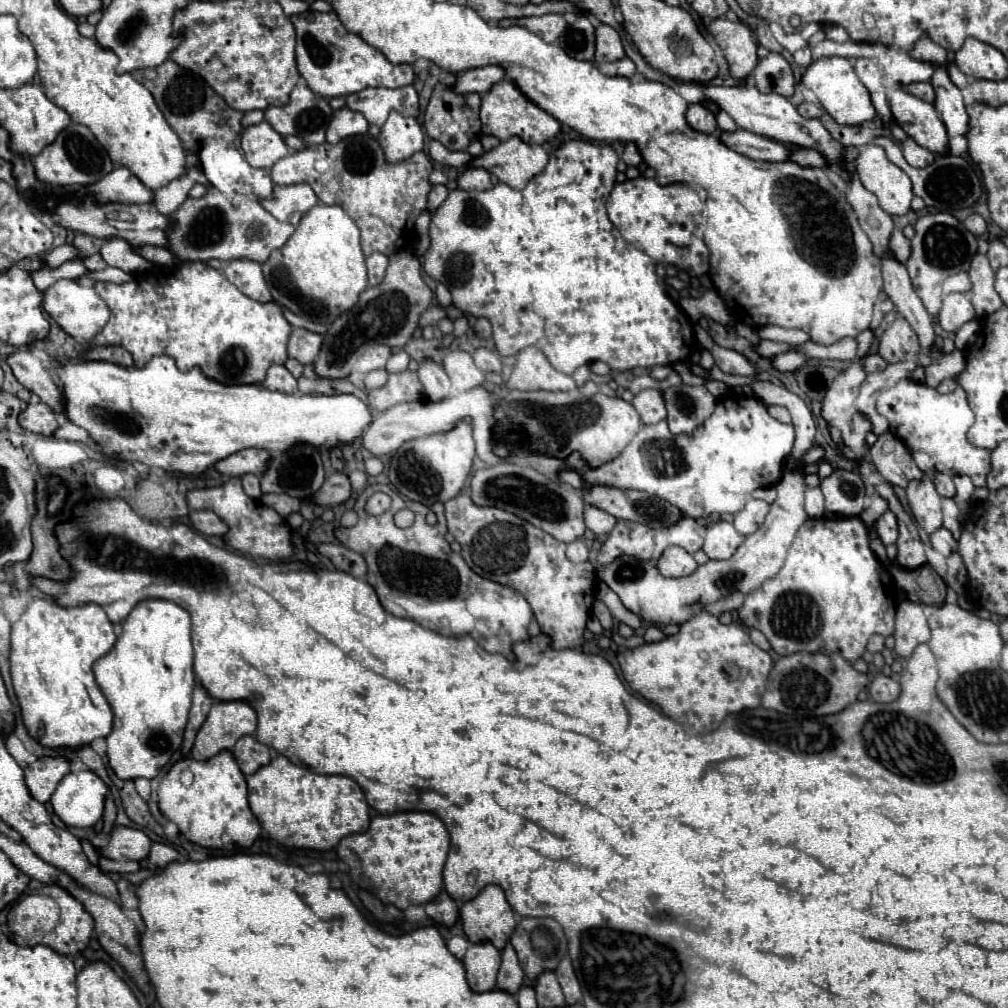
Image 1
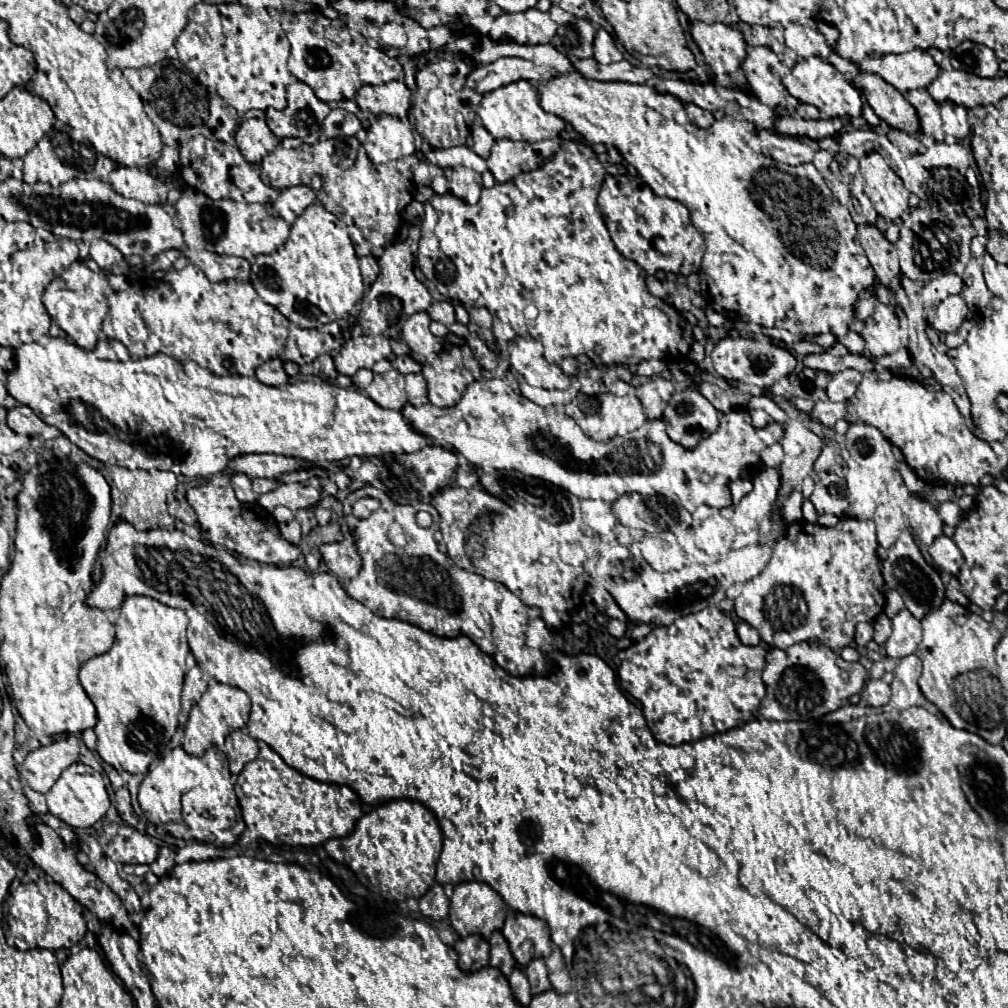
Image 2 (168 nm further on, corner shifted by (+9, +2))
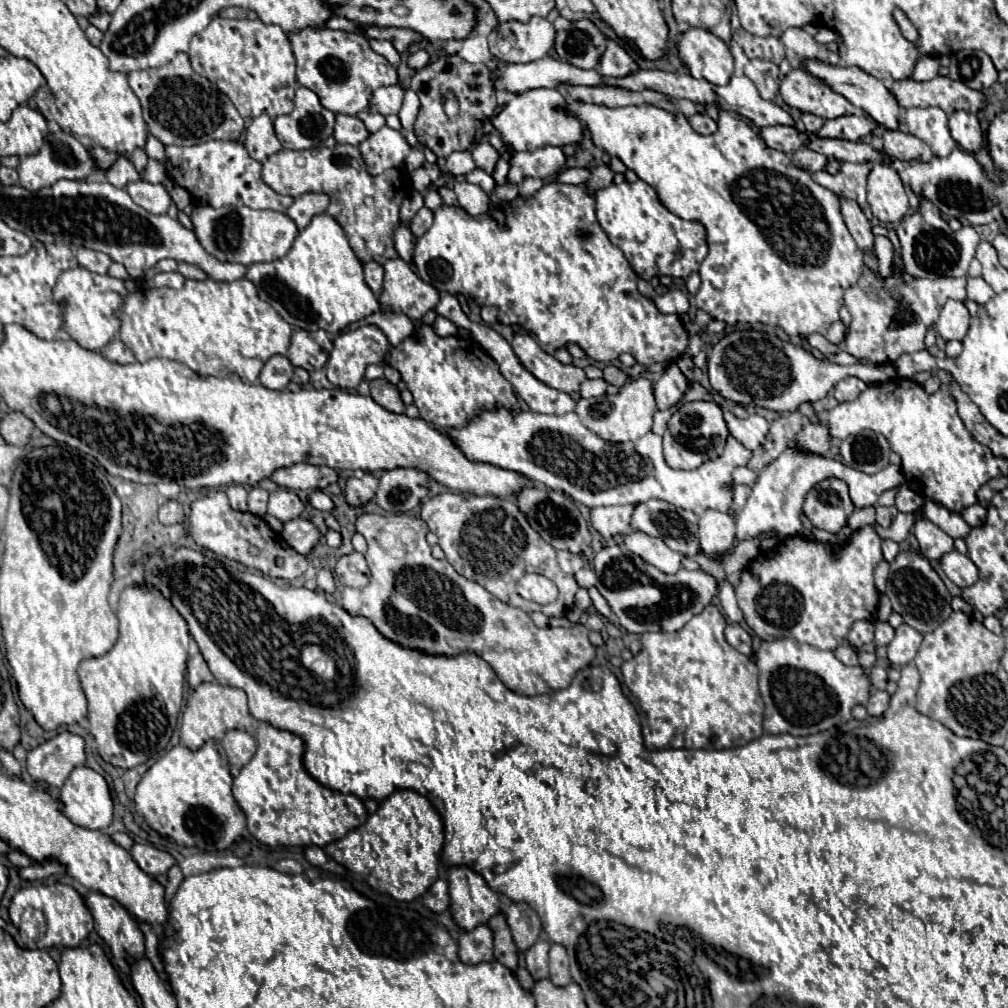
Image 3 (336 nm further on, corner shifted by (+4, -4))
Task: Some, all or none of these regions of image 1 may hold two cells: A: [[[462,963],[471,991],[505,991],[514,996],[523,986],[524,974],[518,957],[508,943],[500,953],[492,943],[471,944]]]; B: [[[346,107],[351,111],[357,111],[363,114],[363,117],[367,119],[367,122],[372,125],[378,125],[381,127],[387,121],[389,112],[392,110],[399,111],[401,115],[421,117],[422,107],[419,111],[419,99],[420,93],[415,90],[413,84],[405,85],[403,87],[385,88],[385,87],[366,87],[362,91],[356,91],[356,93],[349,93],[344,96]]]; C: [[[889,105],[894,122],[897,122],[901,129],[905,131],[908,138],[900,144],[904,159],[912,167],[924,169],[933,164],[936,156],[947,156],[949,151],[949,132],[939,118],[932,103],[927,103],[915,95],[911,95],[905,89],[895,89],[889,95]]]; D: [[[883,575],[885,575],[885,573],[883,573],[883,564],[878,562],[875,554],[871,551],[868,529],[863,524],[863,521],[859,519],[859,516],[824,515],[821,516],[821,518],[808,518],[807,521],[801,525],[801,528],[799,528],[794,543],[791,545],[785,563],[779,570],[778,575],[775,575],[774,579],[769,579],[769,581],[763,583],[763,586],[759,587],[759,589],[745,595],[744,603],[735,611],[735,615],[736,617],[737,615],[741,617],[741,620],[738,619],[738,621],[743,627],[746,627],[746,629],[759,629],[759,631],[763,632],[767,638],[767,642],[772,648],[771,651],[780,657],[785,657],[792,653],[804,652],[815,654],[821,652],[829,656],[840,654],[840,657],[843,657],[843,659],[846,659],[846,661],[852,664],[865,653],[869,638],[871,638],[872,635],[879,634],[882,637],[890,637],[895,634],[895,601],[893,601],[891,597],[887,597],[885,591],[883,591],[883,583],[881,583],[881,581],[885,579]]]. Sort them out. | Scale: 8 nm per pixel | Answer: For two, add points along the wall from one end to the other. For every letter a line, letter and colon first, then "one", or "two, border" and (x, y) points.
A: two, border (501, 953), (501, 962), (494, 984), (496, 989)
B: one
C: two, border (908, 137), (910, 136), (936, 155)
D: one

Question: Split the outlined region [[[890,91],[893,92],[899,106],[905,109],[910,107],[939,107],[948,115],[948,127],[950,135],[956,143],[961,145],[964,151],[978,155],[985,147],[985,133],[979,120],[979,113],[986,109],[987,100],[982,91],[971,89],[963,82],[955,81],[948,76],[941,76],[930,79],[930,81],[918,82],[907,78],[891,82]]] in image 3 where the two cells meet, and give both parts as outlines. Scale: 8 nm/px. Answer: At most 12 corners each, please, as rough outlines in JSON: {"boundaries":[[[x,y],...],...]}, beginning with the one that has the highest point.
{"boundaries":[[[941,74],[889,88],[905,109],[934,106],[979,115],[982,91]],[[955,111],[948,116],[950,135],[964,151],[985,147],[979,115]]]}

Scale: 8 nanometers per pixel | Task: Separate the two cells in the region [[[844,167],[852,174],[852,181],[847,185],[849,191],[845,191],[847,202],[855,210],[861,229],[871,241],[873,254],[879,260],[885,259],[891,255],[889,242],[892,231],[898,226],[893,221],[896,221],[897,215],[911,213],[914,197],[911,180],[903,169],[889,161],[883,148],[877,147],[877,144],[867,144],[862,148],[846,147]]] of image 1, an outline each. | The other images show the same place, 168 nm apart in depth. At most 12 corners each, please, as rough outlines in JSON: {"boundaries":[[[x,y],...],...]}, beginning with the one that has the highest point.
{"boundaries":[[[877,144],[858,148],[854,168],[889,215],[911,213],[907,173]],[[846,147],[847,202],[879,260],[889,257],[895,217],[867,191],[854,168],[858,147]]]}

